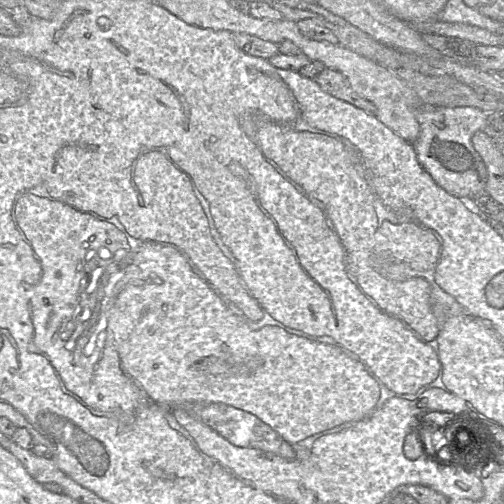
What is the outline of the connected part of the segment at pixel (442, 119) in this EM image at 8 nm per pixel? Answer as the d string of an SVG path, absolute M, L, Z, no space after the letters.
M423 104L415 110L415 117L420 126L417 139L412 143L421 166L431 175L433 180L449 194L463 201L474 201L486 194L488 172L486 165L472 144L472 136L487 127L488 113L476 107L442 107Z

